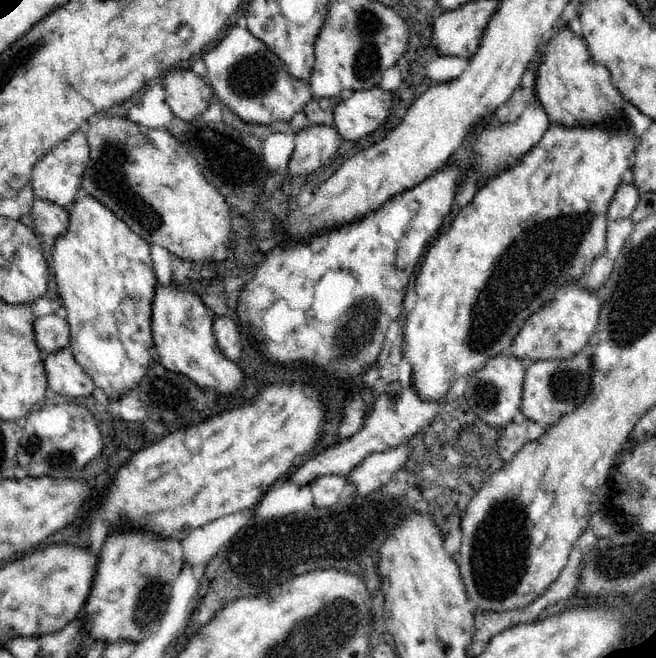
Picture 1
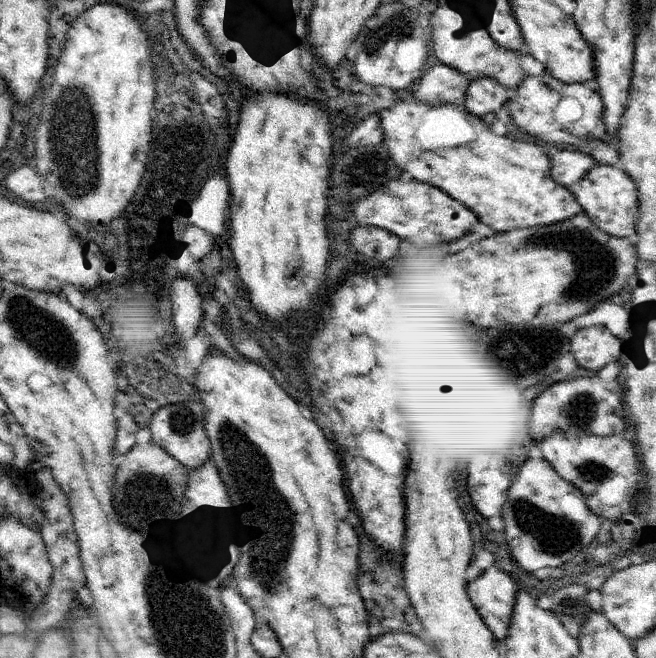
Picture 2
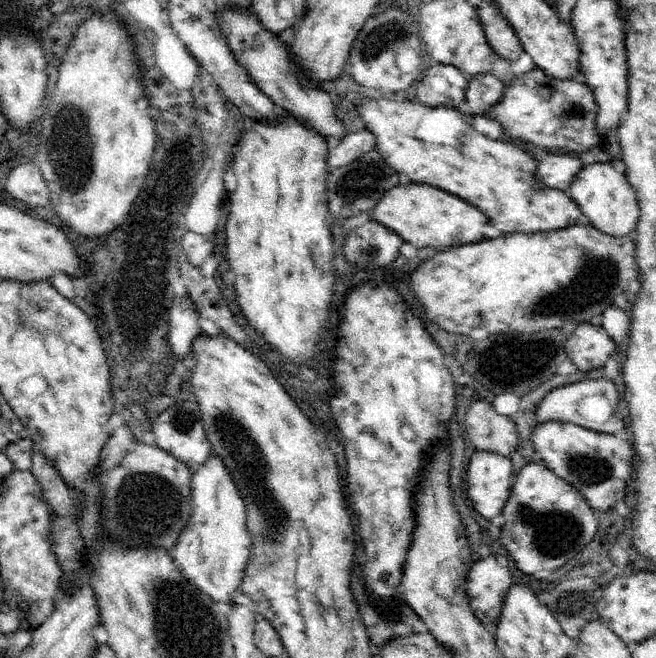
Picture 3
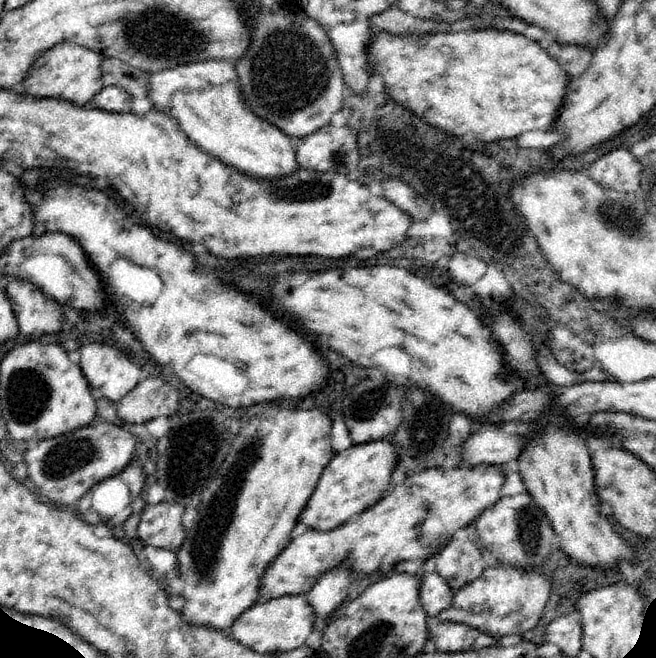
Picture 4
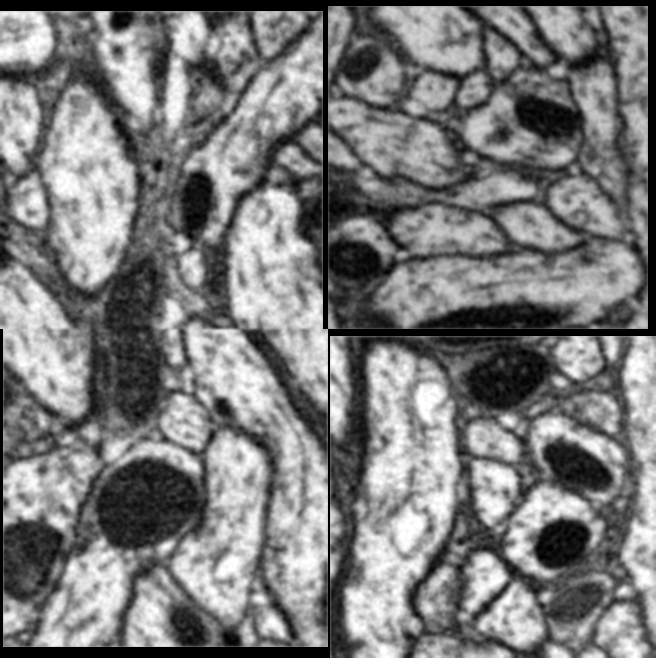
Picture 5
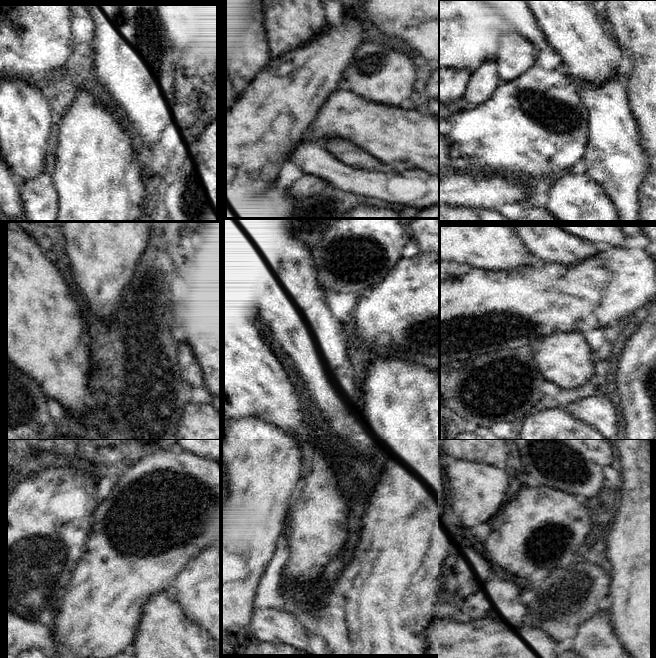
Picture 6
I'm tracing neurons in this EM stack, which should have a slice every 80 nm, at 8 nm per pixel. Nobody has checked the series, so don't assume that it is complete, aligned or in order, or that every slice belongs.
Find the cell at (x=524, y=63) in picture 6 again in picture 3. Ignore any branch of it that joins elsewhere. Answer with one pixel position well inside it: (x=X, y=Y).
(x=504, y=40)

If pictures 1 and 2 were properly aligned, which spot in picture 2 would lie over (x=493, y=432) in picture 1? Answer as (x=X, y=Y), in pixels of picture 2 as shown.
(x=149, y=405)

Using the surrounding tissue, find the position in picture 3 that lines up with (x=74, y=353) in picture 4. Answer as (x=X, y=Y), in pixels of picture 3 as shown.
(x=496, y=521)

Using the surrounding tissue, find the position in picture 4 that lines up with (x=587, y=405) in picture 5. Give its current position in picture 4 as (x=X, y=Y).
(x=121, y=498)

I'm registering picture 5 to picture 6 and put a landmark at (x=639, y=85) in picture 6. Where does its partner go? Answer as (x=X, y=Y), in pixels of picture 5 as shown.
(x=631, y=89)

